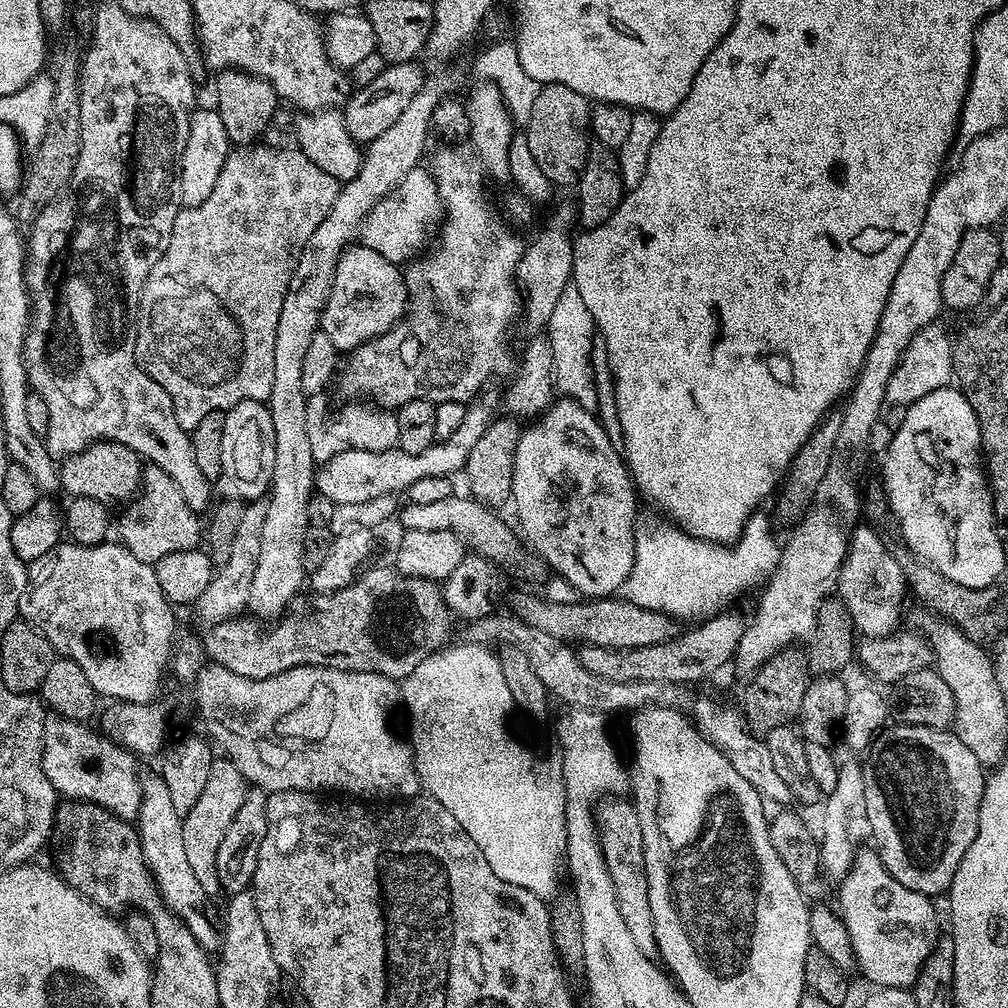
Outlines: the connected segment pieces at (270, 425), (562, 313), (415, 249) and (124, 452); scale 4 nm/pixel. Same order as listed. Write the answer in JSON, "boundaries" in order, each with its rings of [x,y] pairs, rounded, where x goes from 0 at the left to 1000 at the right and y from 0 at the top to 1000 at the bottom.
{"boundaries":[[[[241,397],[222,409],[220,423],[221,475],[242,498],[254,498],[267,487],[272,470],[272,415],[268,415],[265,400]]],[[[570,284],[558,288],[558,296],[554,296],[554,304],[550,304],[550,312],[546,312],[542,326],[542,336],[548,344],[550,385],[557,394],[591,401],[591,385],[583,385],[583,381],[591,381],[587,366],[587,340],[592,332],[591,320],[585,308],[581,308],[577,292],[573,292]]],[[[415,165],[407,169],[405,176],[386,194],[381,194],[365,209],[365,215],[357,223],[355,238],[360,245],[375,248],[388,262],[401,264],[422,249],[425,233],[428,230],[430,233],[431,224],[438,221],[439,213],[433,178],[424,166]]],[[[92,438],[85,446],[63,453],[58,464],[60,484],[67,487],[68,493],[93,494],[108,502],[122,501],[138,489],[143,465],[140,452],[129,446],[129,442],[114,438]]]]}

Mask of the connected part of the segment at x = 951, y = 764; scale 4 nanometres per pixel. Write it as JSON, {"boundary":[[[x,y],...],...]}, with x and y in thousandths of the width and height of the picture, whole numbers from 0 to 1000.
{"boundary":[[[890,717],[888,720],[878,721],[872,730],[876,734],[885,734],[885,730],[889,730],[889,734],[909,734],[909,738],[921,738],[921,742],[925,742],[925,746],[929,746],[929,750],[933,750],[933,754],[937,754],[940,762],[944,762],[944,782],[948,782],[948,817],[944,817],[944,833],[940,833],[940,845],[937,845],[937,853],[933,853],[933,857],[929,857],[925,865],[909,865],[909,861],[901,857],[901,849],[874,849],[877,845],[877,833],[881,833],[881,845],[889,845],[889,841],[885,841],[885,833],[893,833],[893,829],[885,829],[889,821],[885,821],[885,810],[877,806],[877,798],[859,798],[859,812],[863,812],[865,824],[863,833],[868,845],[875,851],[875,859],[879,859],[884,869],[895,875],[895,879],[899,879],[899,883],[907,883],[922,891],[930,891],[936,885],[938,888],[944,880],[946,867],[950,867],[950,859],[954,859],[958,843],[962,843],[962,835],[966,835],[970,827],[970,812],[978,773],[977,759],[972,758],[970,752],[966,752],[962,740],[954,737],[944,724],[905,722],[902,718]]]}

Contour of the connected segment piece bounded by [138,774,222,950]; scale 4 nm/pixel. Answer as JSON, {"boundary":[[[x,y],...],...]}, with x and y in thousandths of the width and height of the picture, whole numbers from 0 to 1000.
{"boundary":[[[158,768],[144,769],[139,783],[139,838],[147,863],[155,874],[155,883],[159,886],[160,894],[186,919],[188,927],[192,927],[192,931],[202,941],[217,941],[220,937],[220,925],[216,920],[215,910],[214,913],[210,910],[211,894],[204,887],[204,883],[200,883],[200,875],[192,871],[192,863],[188,863],[188,855],[185,852],[185,838],[181,836],[183,811],[177,808],[177,804],[173,804],[165,776]]]}

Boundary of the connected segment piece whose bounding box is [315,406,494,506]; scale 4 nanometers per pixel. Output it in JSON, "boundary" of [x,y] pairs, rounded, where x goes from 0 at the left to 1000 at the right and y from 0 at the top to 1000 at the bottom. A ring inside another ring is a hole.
{"boundary":[[[472,403],[464,405],[458,423],[454,423],[454,427],[444,437],[429,440],[427,446],[419,446],[419,450],[408,452],[389,442],[380,446],[345,444],[342,448],[336,448],[331,454],[316,461],[313,487],[316,491],[318,488],[329,502],[354,500],[367,498],[367,494],[400,489],[411,478],[415,478],[415,474],[447,473],[448,468],[455,469],[464,456],[466,446],[470,446],[474,435],[482,431],[485,421],[490,416],[490,410],[486,406],[470,404]]]}

